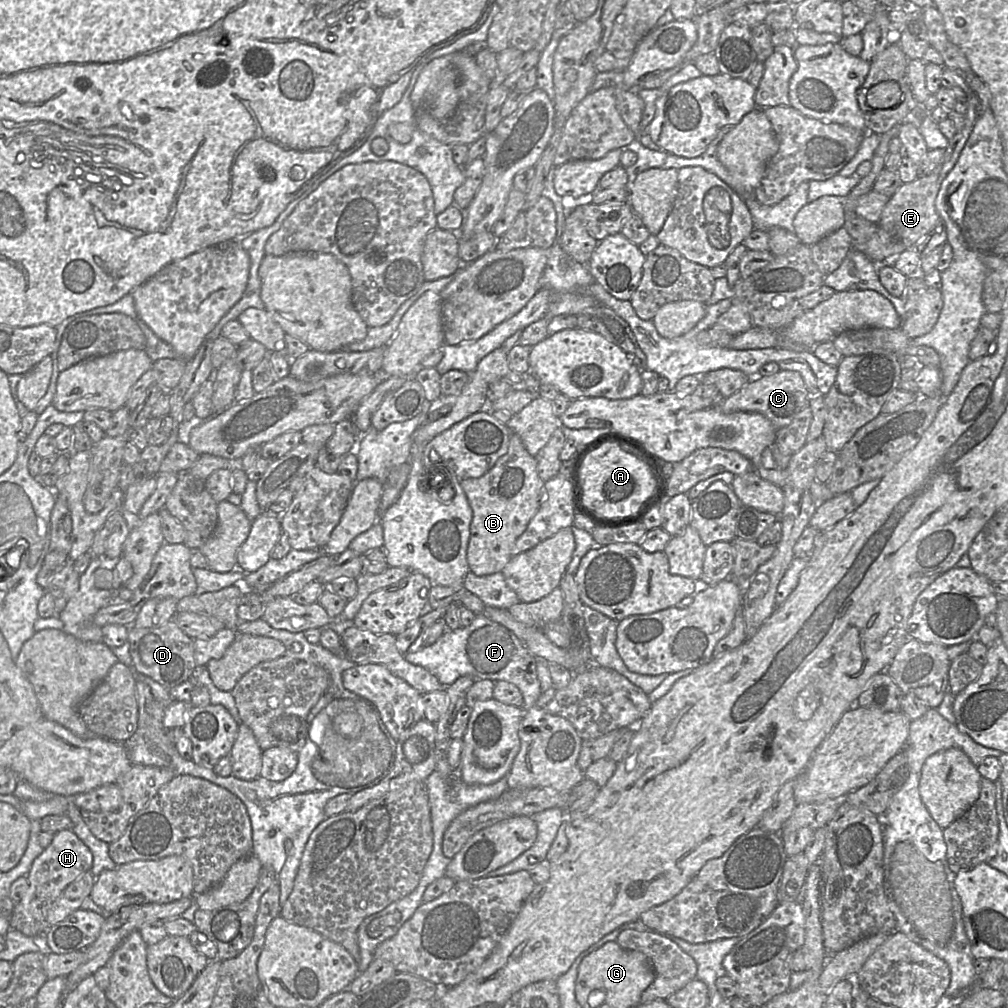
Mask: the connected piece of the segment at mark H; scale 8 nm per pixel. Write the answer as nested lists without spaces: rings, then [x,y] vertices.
[[[60,830],[54,833],[52,842],[33,861],[26,875],[28,889],[13,908],[9,919],[10,928],[28,937],[43,937],[46,933],[46,916],[54,901],[70,883],[85,872],[90,872],[92,864],[91,850],[72,830]]]

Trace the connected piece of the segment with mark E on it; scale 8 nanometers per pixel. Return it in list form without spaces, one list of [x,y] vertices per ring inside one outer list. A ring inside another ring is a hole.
[[[973,93],[967,98],[968,108],[965,114],[965,125],[960,132],[949,140],[949,145],[945,149],[944,157],[940,164],[929,175],[920,175],[910,183],[901,184],[896,192],[891,196],[885,205],[880,220],[879,227],[893,235],[901,241],[906,248],[914,248],[920,239],[929,234],[937,223],[942,220],[937,212],[935,202],[943,180],[953,169],[958,158],[974,128],[979,115],[977,114],[977,101]]]

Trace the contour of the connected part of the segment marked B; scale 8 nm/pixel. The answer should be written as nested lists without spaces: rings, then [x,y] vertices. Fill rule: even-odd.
[[[511,433],[507,453],[501,456],[491,469],[479,478],[462,479],[460,484],[473,511],[467,549],[469,570],[476,576],[502,572],[512,558],[511,550],[516,540],[526,530],[543,500],[545,482],[538,475],[536,459],[526,450],[521,438]]]

